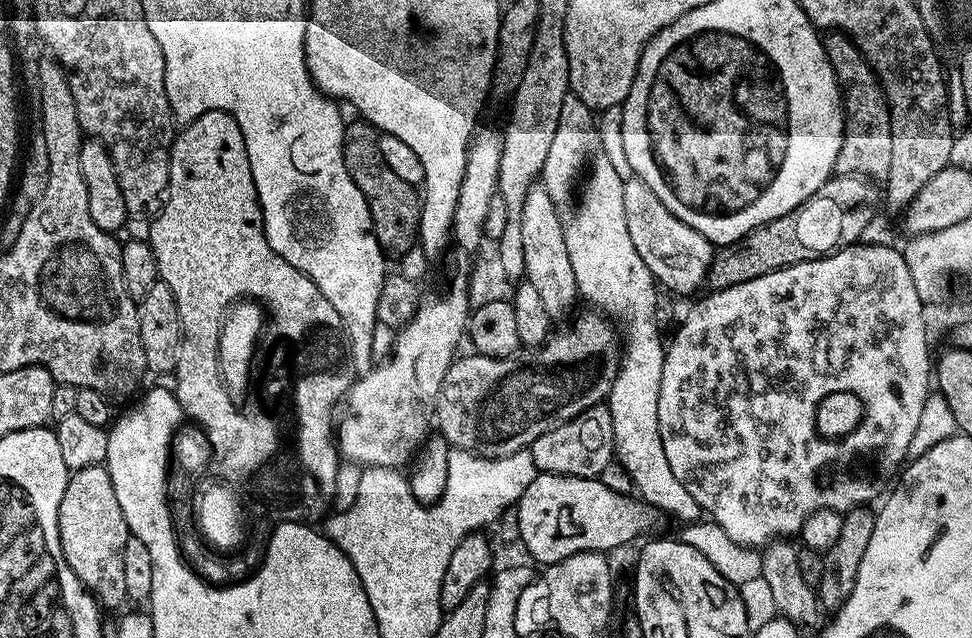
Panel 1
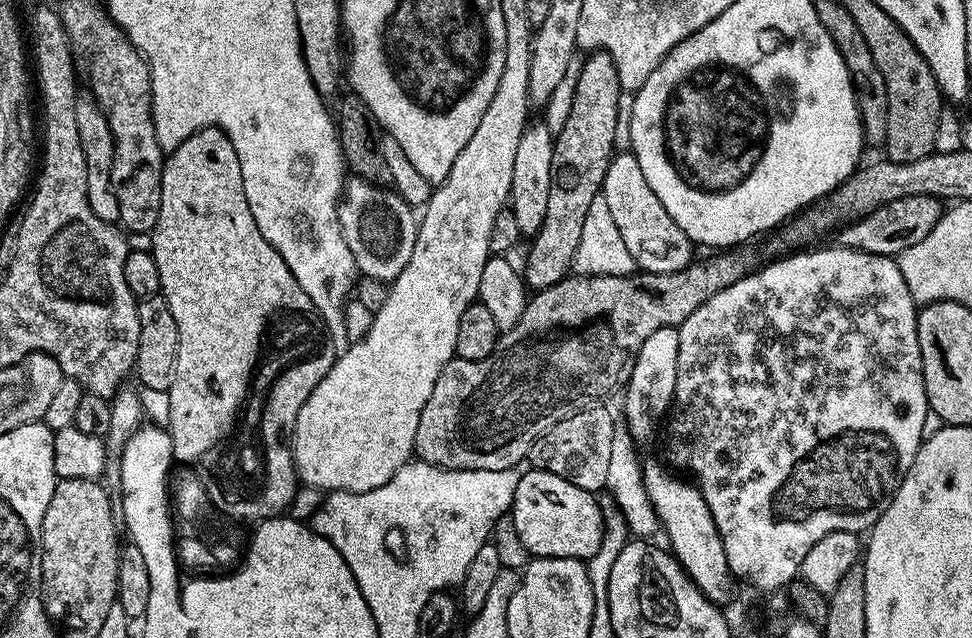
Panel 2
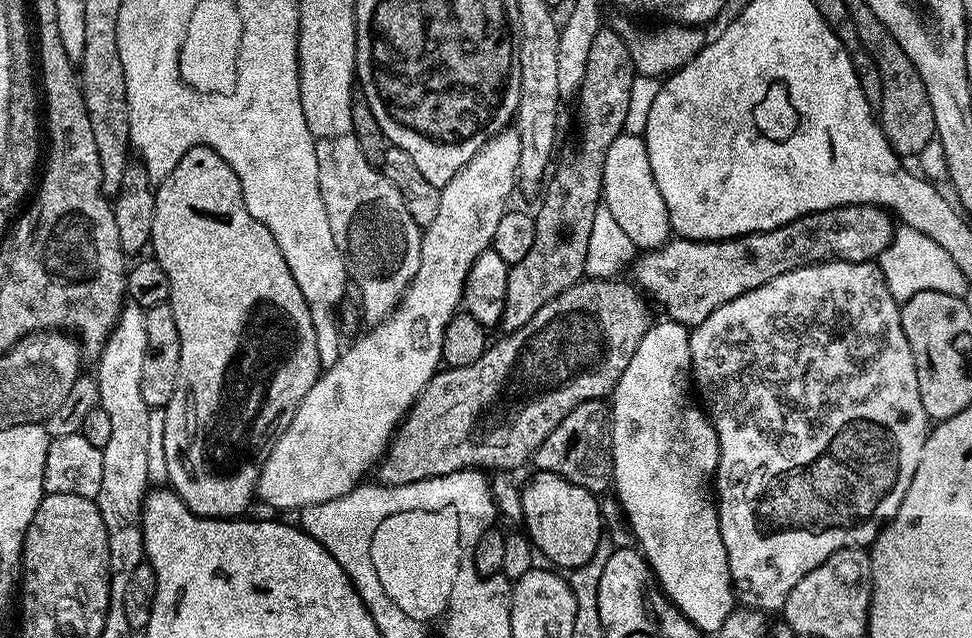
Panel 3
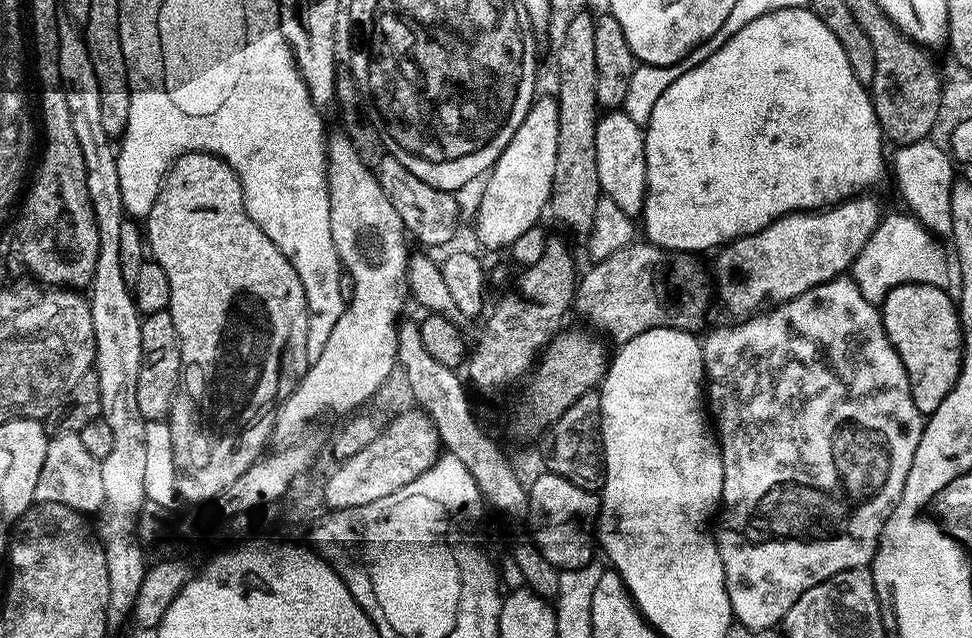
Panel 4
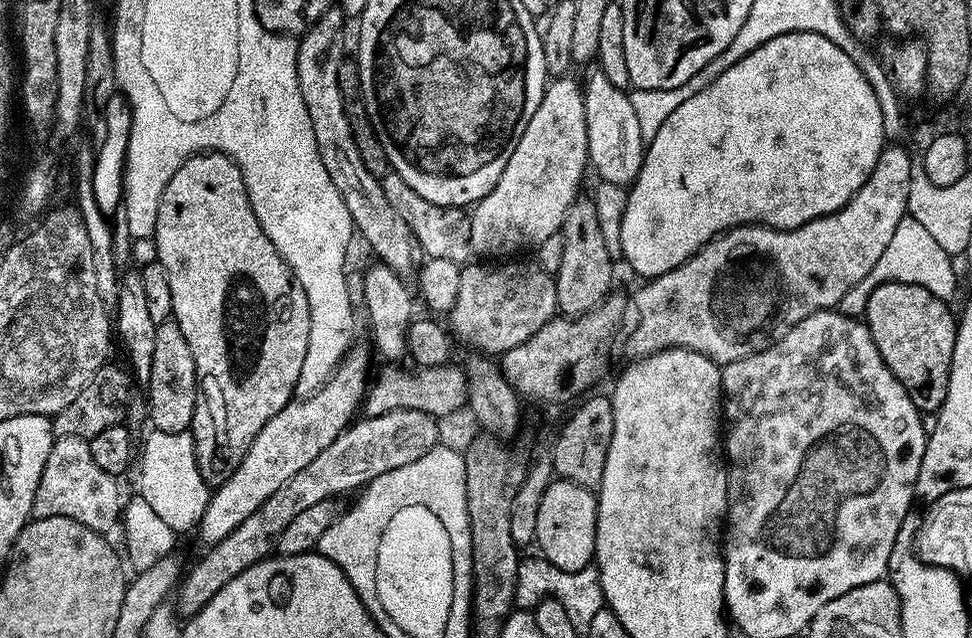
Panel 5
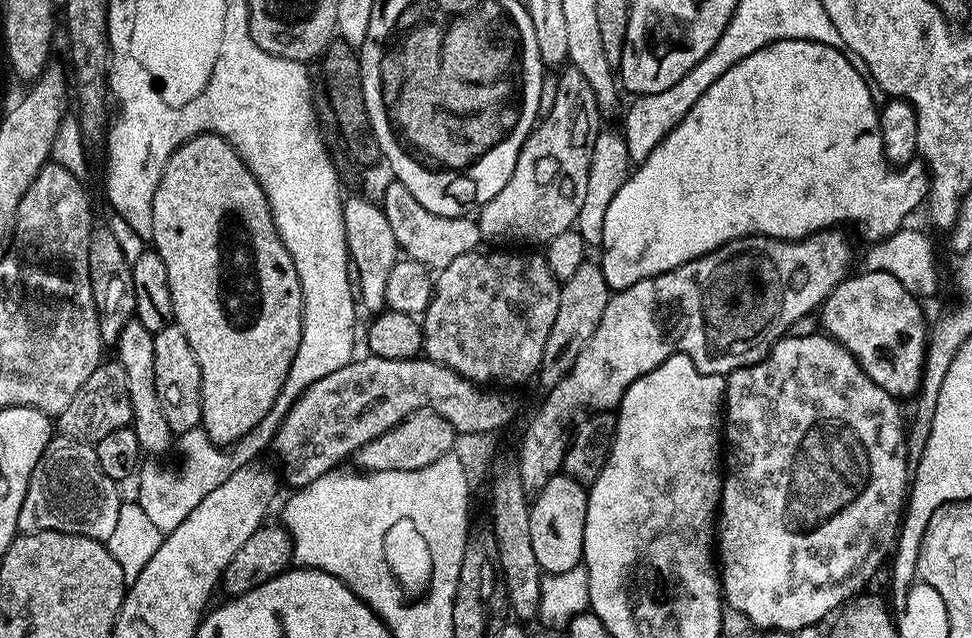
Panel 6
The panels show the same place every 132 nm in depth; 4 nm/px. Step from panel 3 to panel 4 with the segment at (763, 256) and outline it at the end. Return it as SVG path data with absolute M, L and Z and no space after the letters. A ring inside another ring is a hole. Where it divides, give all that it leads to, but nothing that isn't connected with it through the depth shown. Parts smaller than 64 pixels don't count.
M649 242L631 244L597 259L596 265L579 277L576 300L581 303L585 318L617 342L633 340L652 328L681 328L683 332L699 333L708 316L708 303L714 300L714 280L709 269L688 254L669 254Z

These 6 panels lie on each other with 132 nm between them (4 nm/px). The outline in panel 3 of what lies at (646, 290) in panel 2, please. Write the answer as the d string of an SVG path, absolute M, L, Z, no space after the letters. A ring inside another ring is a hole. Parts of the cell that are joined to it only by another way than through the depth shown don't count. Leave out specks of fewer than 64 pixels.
M585 278L581 280L580 283L570 286L562 294L558 294L558 298L546 302L546 306L542 306L542 310L538 310L538 314L534 314L534 318L530 318L530 322L526 326L501 335L502 338L497 344L496 341L489 343L488 349L482 354L482 358L478 358L478 362L474 362L470 366L445 367L443 370L437 371L422 390L420 397L412 404L407 416L401 420L400 427L393 435L392 443L388 445L388 451L379 461L379 483L381 485L413 484L419 480L426 480L429 476L445 476L469 470L487 470L486 468L512 470L508 468L516 468L519 464L526 463L527 460L529 463L535 457L538 446L542 446L542 442L550 434L550 430L554 430L554 426L558 426L562 422L562 418L566 418L570 414L570 410L574 410L574 406L587 400L603 401L615 390L626 366L630 366L630 358L634 358L634 350L638 350L638 342L642 342L642 338L654 323L654 317L648 313L650 304L644 293L636 287L635 283L623 284L622 281L616 279L620 278Z

